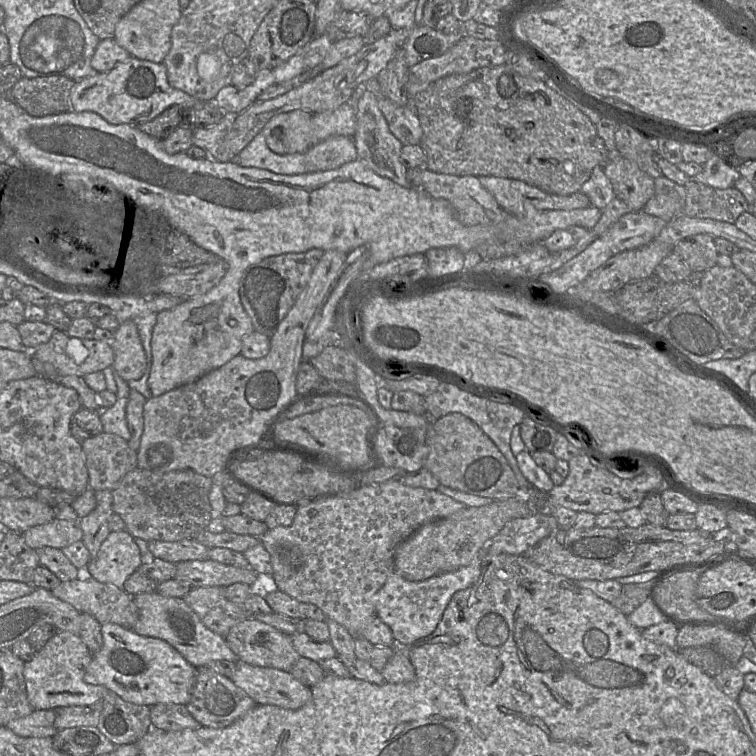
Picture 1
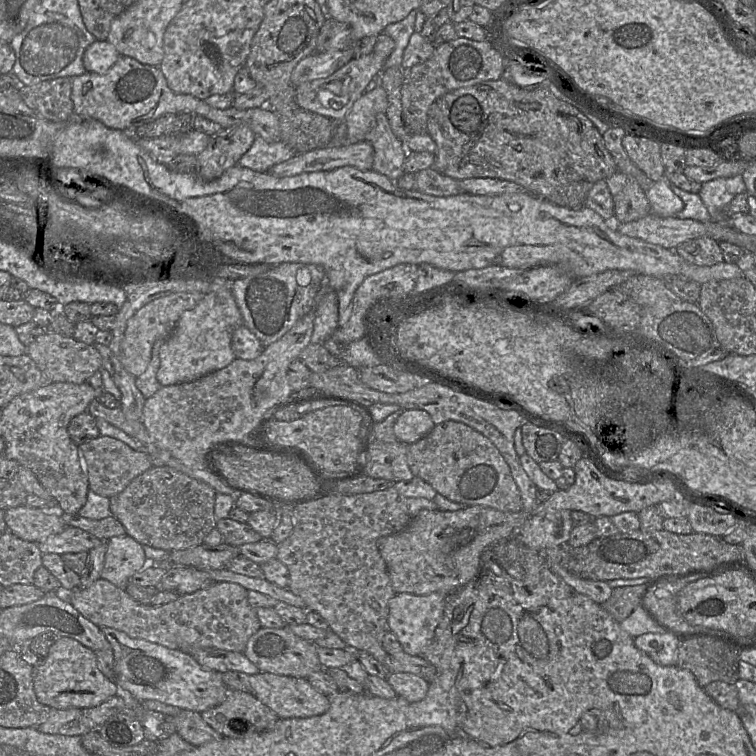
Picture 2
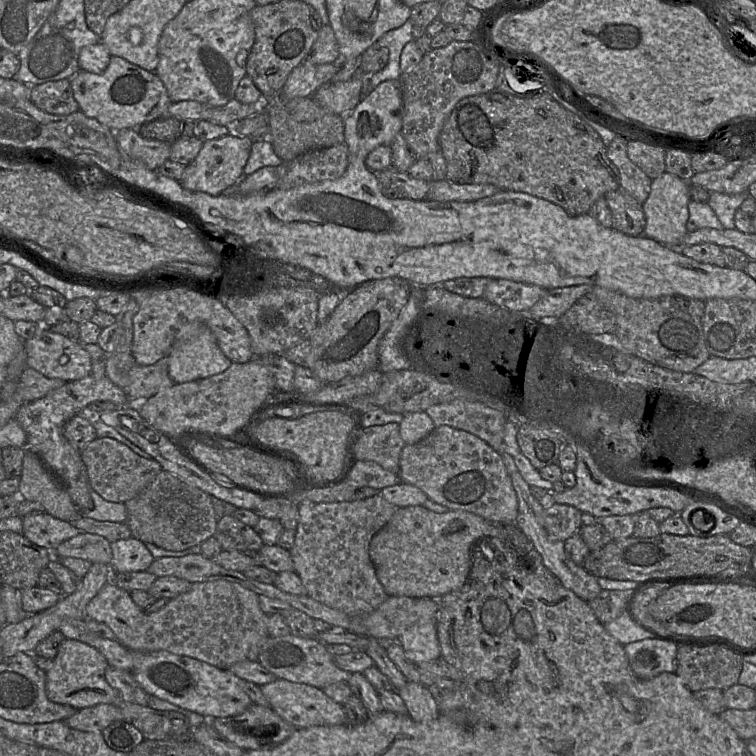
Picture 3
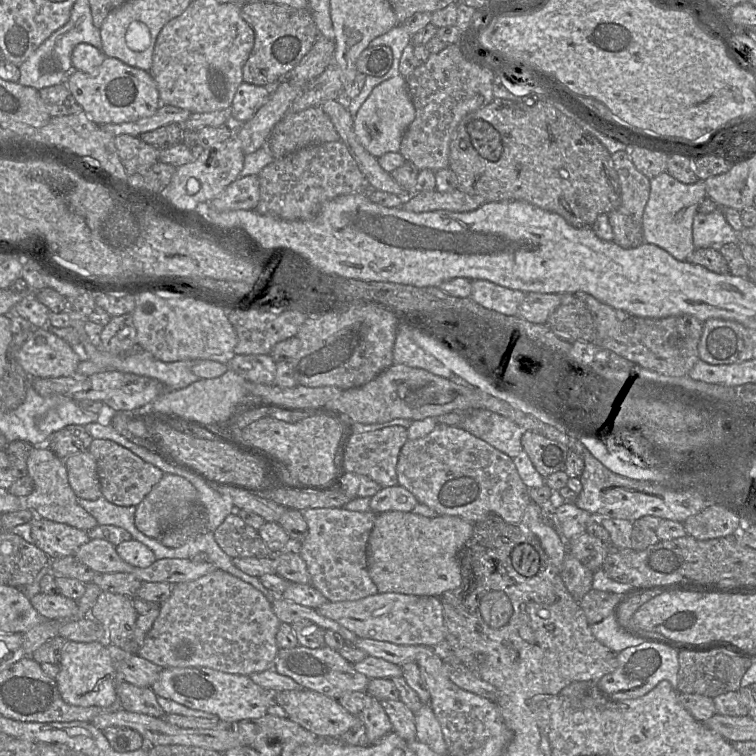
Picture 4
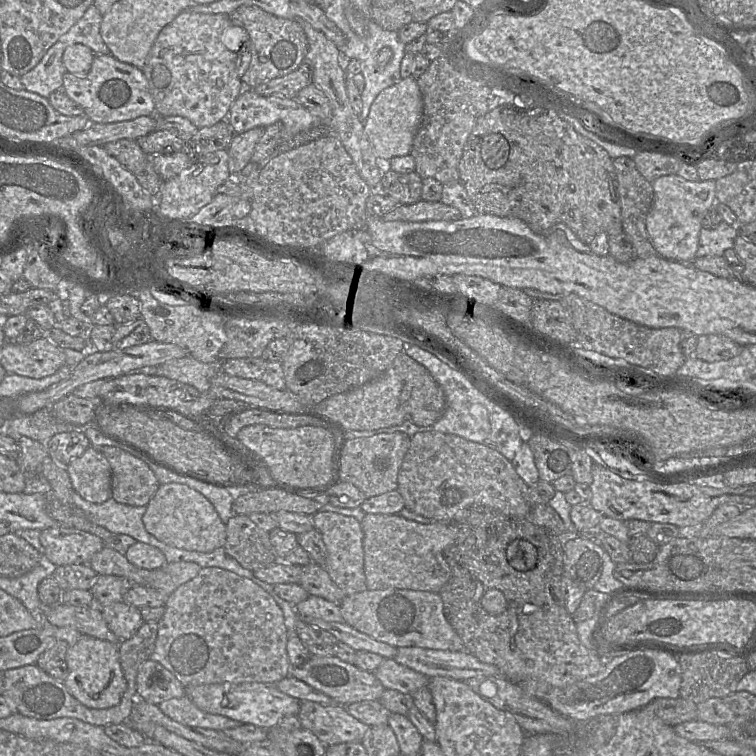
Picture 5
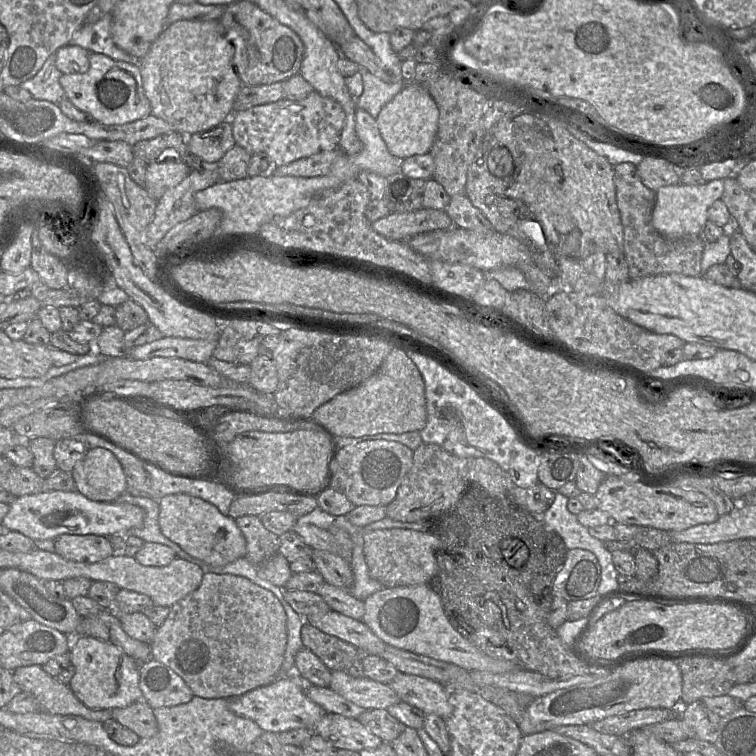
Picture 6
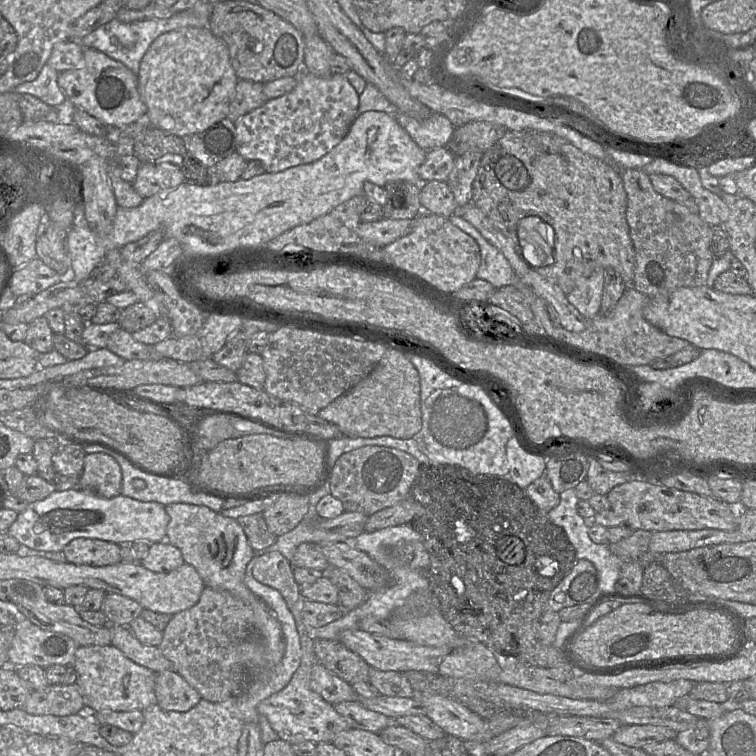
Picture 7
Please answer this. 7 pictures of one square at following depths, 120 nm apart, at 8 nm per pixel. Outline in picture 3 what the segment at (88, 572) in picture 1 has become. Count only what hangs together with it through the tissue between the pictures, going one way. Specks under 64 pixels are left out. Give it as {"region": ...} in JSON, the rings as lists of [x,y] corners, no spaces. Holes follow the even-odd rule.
{"region":[[[135,537],[111,542],[112,560],[110,569],[112,573],[132,571],[147,571],[155,559],[145,543]]]}

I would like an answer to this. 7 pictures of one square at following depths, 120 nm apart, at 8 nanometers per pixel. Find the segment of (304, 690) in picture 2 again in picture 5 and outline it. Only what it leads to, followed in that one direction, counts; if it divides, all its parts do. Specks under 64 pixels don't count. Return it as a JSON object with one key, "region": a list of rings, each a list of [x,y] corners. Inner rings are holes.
{"region":[[[303,700],[297,715],[302,728],[312,731],[327,747],[362,742],[369,726],[353,717],[344,705],[325,706]]]}

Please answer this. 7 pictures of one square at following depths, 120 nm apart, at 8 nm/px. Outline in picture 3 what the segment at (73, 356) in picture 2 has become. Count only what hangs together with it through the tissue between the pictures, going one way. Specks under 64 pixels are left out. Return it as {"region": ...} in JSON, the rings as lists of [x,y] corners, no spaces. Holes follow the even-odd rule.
{"region":[[[39,324],[39,331],[32,338],[24,341],[26,350],[27,367],[31,367],[49,378],[59,378],[64,381],[80,380],[91,373],[92,359],[90,354],[81,346],[80,342],[74,342],[67,337],[53,333],[49,330],[51,326]]]}

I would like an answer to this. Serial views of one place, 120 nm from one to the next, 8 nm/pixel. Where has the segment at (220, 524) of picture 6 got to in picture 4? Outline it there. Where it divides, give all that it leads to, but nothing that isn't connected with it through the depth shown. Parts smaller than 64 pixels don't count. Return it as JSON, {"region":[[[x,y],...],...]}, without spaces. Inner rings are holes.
{"region":[[[164,473],[161,480],[136,506],[135,525],[147,537],[158,539],[166,528],[185,520],[191,512],[191,506],[197,501],[198,492],[189,481],[181,476]]]}

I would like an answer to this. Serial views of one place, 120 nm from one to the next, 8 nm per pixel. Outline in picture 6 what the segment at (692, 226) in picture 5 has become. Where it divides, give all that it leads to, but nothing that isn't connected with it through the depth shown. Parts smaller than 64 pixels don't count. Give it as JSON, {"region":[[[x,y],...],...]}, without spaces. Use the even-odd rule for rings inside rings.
{"region":[[[713,179],[702,185],[678,183],[667,185],[656,191],[655,204],[652,210],[652,225],[655,230],[667,239],[677,240],[685,237],[698,237],[707,222],[707,210],[724,190],[722,179]]]}

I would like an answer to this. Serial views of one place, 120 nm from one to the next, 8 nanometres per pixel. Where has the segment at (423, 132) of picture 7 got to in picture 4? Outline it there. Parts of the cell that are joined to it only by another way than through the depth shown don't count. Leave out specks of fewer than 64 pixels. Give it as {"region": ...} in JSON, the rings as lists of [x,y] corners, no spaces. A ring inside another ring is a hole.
{"region":[[[401,74],[377,85],[353,117],[354,132],[361,145],[374,157],[399,152],[402,136],[415,118],[405,77]]]}

